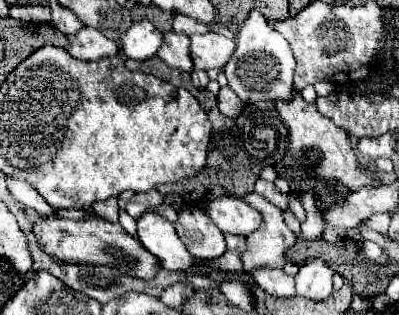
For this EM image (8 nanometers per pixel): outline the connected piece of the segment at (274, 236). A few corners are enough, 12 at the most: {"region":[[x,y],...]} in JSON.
{"region":[[258,193],[246,197],[262,227],[246,237],[244,271],[284,267],[296,235],[282,211]]}

